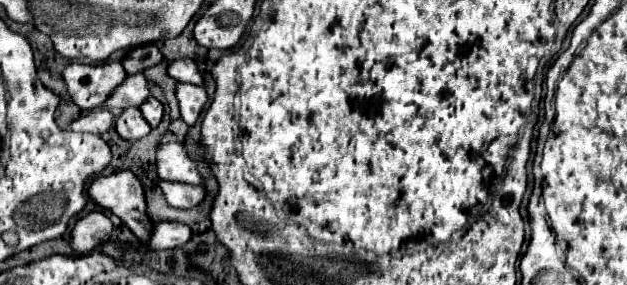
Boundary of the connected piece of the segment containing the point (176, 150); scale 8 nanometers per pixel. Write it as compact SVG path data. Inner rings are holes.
M163 143L157 147L157 175L167 181L181 181L191 185L201 185L201 175L197 171L197 161L185 153L181 143Z

